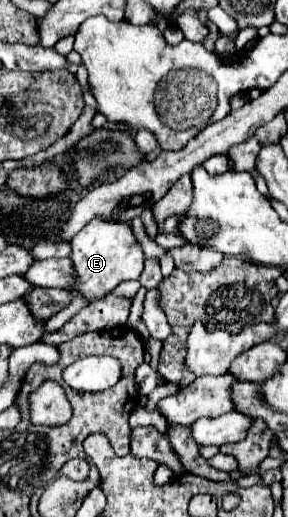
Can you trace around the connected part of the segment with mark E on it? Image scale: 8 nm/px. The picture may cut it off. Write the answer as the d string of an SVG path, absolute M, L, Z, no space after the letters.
M96 218L84 230L80 230L76 238L70 240L70 246L72 246L70 260L74 264L74 276L76 276L76 282L70 292L74 296L84 296L88 304L106 298L120 282L138 280L138 276L142 274L144 254L130 230L130 224L104 222Z

